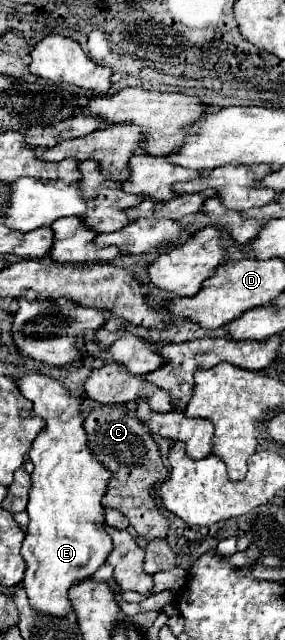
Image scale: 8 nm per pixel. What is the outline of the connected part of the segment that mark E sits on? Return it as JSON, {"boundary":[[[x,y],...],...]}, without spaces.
{"boundary":[[[30,372],[20,378],[16,378],[16,384],[20,392],[34,404],[32,414],[44,418],[46,426],[38,434],[38,438],[32,442],[30,448],[30,460],[34,462],[34,472],[32,472],[32,488],[30,488],[30,502],[28,502],[28,532],[22,544],[22,556],[26,560],[26,576],[22,580],[22,586],[28,592],[32,608],[40,612],[48,612],[52,616],[66,616],[72,610],[72,604],[68,600],[68,588],[84,578],[90,578],[100,564],[106,562],[110,550],[112,550],[112,540],[110,536],[100,528],[104,524],[102,516],[102,496],[106,492],[110,472],[92,456],[92,450],[88,448],[88,438],[84,432],[84,416],[80,414],[80,398],[72,396],[70,390],[60,384],[56,378]]]}

